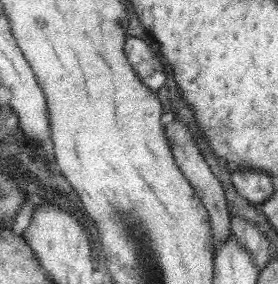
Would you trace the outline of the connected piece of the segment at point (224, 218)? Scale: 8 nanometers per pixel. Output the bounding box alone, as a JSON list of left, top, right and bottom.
[164,117,231,248]

